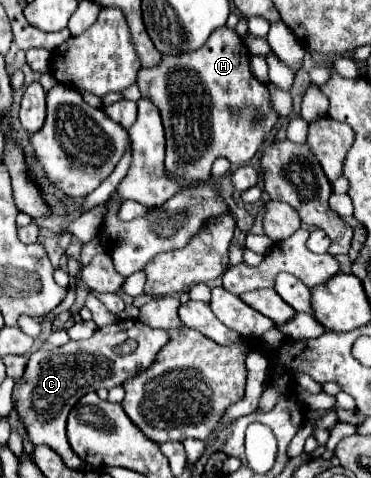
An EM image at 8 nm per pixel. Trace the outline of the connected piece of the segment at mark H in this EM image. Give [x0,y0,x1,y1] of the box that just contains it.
[137,26,279,182]

